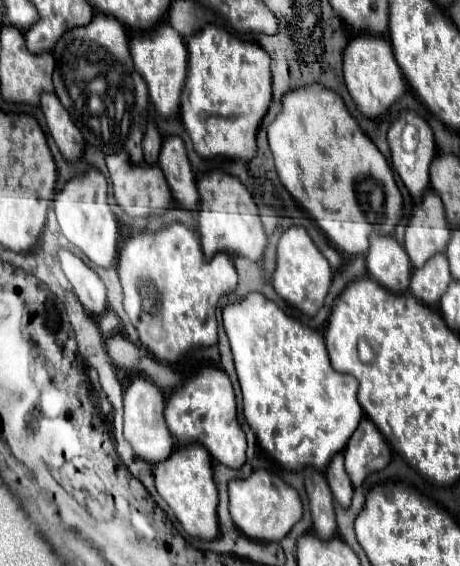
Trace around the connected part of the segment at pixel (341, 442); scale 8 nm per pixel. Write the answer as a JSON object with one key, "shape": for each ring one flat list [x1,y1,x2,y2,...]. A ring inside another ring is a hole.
{"shape":[[251,292,241,302,229,304,223,310,223,324,231,342,235,370,243,392,243,412,255,430,259,446,287,470,313,466,319,472,325,472,331,458,345,448,349,434,353,434,363,418,361,404,357,402,357,380,351,374,333,370,325,350,325,340,317,330,289,318,263,294]]}

